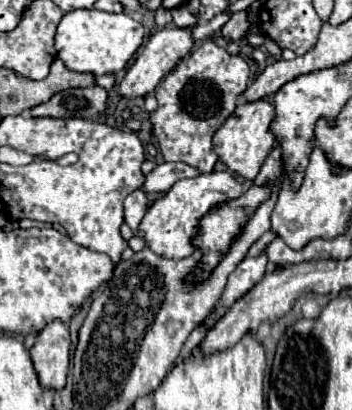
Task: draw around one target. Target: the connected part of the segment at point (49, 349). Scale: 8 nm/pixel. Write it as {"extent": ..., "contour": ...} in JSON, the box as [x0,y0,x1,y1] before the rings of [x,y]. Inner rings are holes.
{"extent":[29,319,69,389],"contour":[[[55,319],[37,335],[35,345],[29,349],[33,367],[43,389],[63,389],[69,373],[69,329],[63,321]]]}

